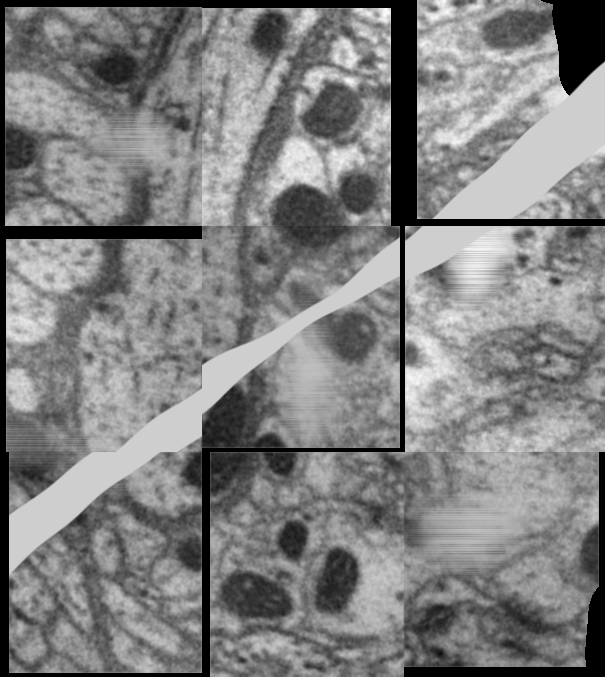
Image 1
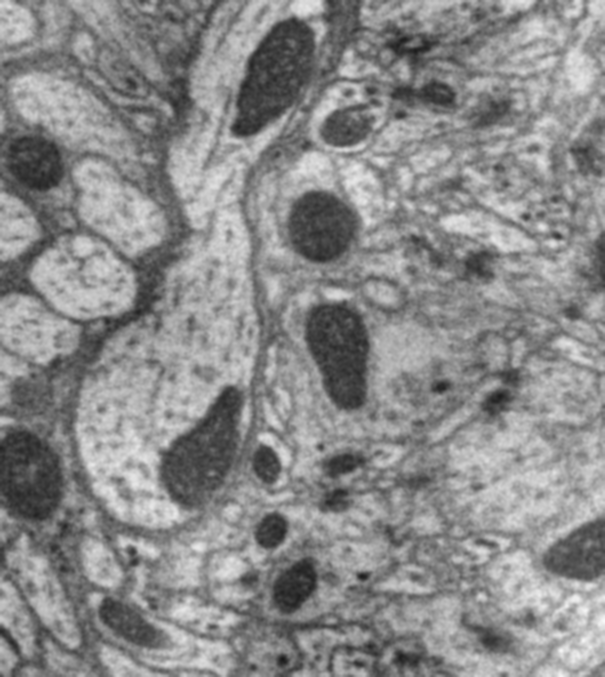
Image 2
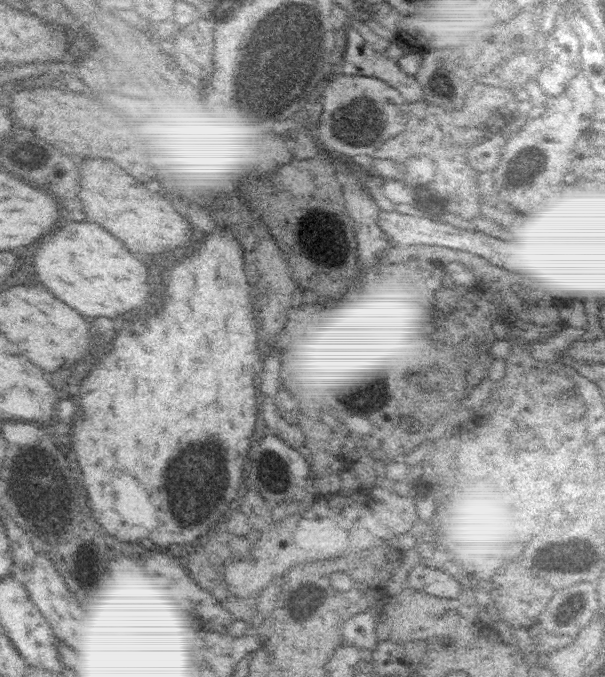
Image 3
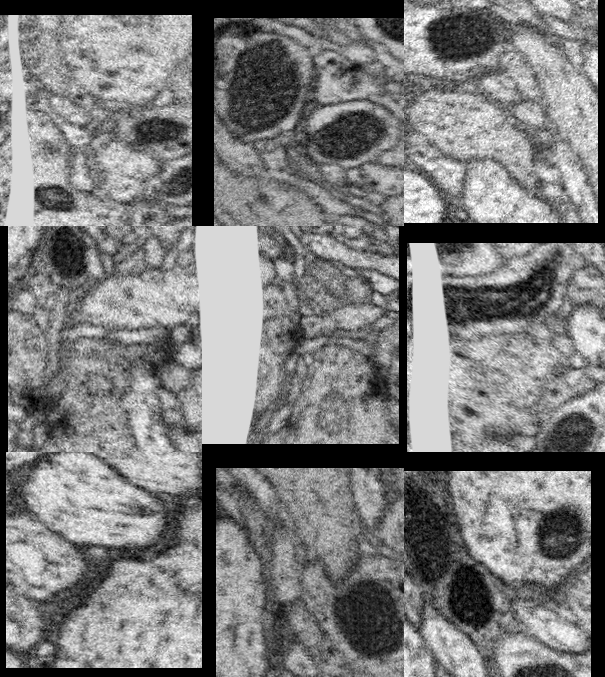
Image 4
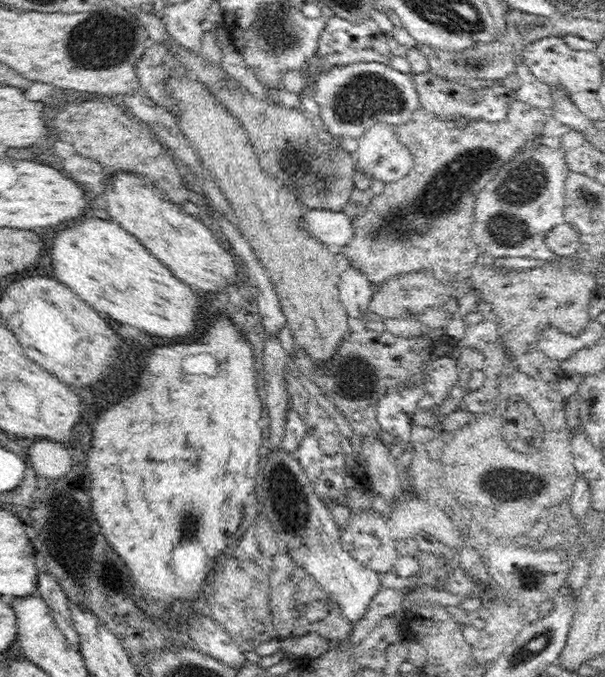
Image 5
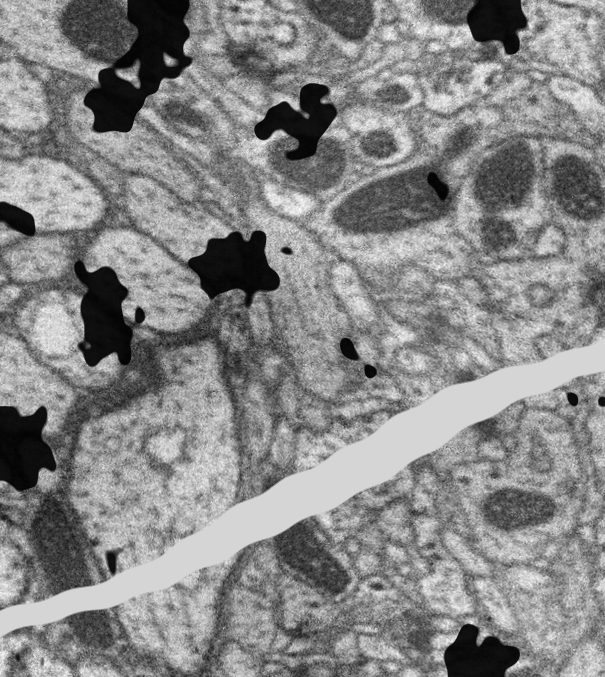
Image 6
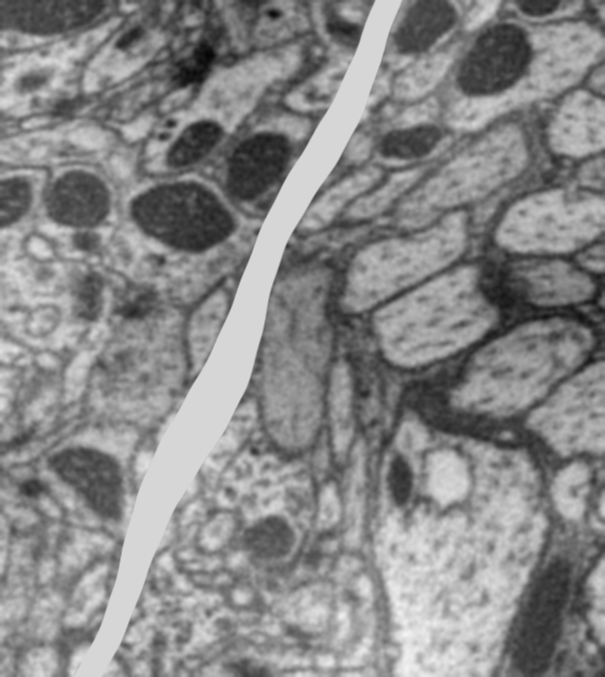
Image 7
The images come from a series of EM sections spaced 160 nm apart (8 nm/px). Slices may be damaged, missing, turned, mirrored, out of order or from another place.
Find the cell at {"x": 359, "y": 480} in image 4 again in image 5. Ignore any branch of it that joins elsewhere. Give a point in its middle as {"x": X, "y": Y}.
{"x": 355, "y": 294}

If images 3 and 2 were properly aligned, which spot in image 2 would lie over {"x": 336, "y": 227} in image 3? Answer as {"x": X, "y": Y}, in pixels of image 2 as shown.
{"x": 331, "y": 217}

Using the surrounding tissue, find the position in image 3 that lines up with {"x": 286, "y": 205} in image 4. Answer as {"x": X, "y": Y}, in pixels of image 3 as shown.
{"x": 303, "y": 188}

